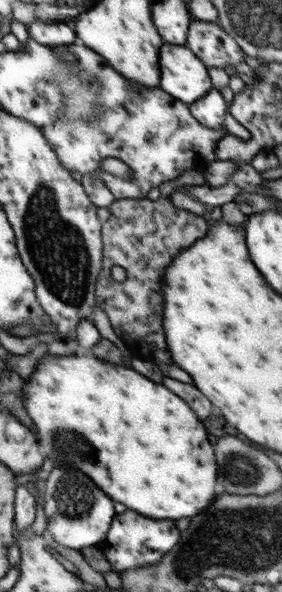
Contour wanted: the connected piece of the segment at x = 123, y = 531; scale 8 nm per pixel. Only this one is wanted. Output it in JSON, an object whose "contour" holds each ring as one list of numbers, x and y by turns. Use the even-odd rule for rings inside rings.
{"contour":[[127,509,116,516,112,522,112,528,109,529,109,536,105,537,103,545,99,548,109,561,112,571,121,573,159,563,177,545,179,538,180,531,175,522,147,519,147,517]]}

